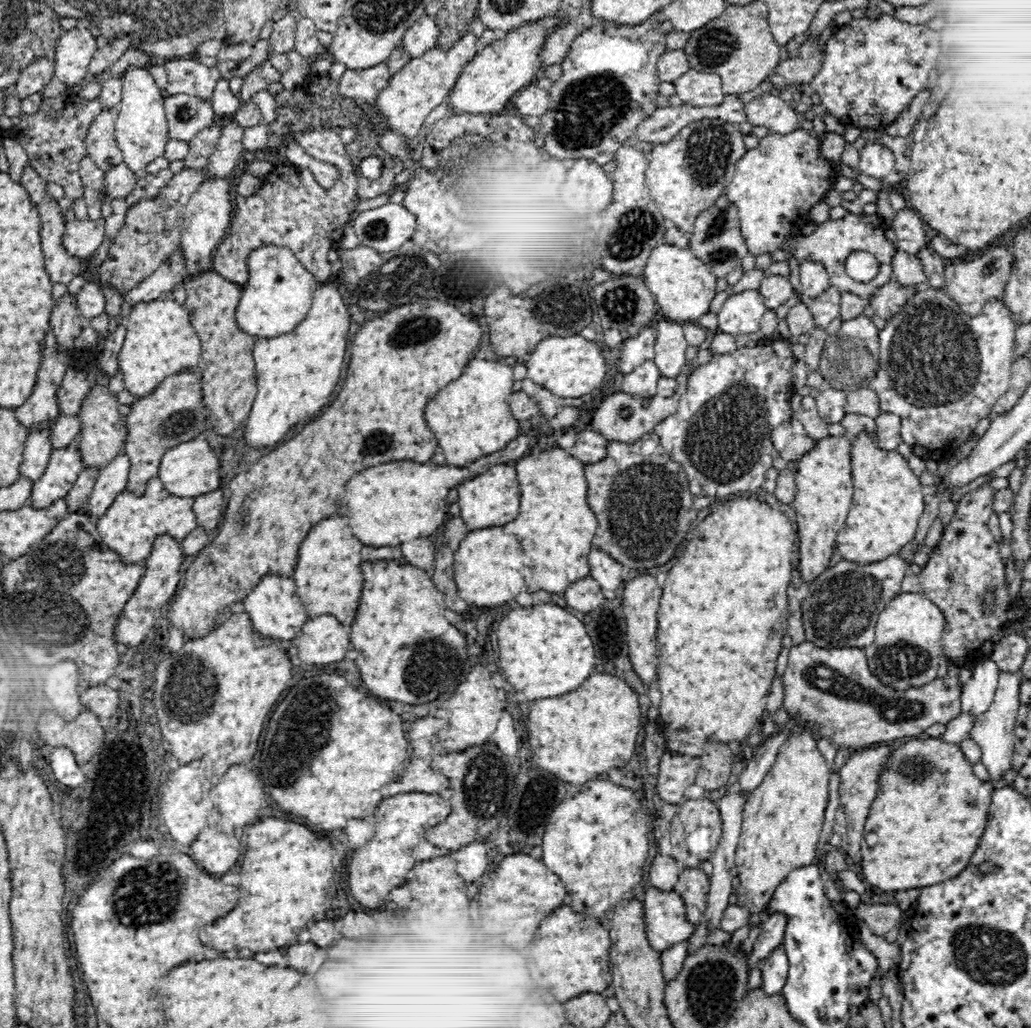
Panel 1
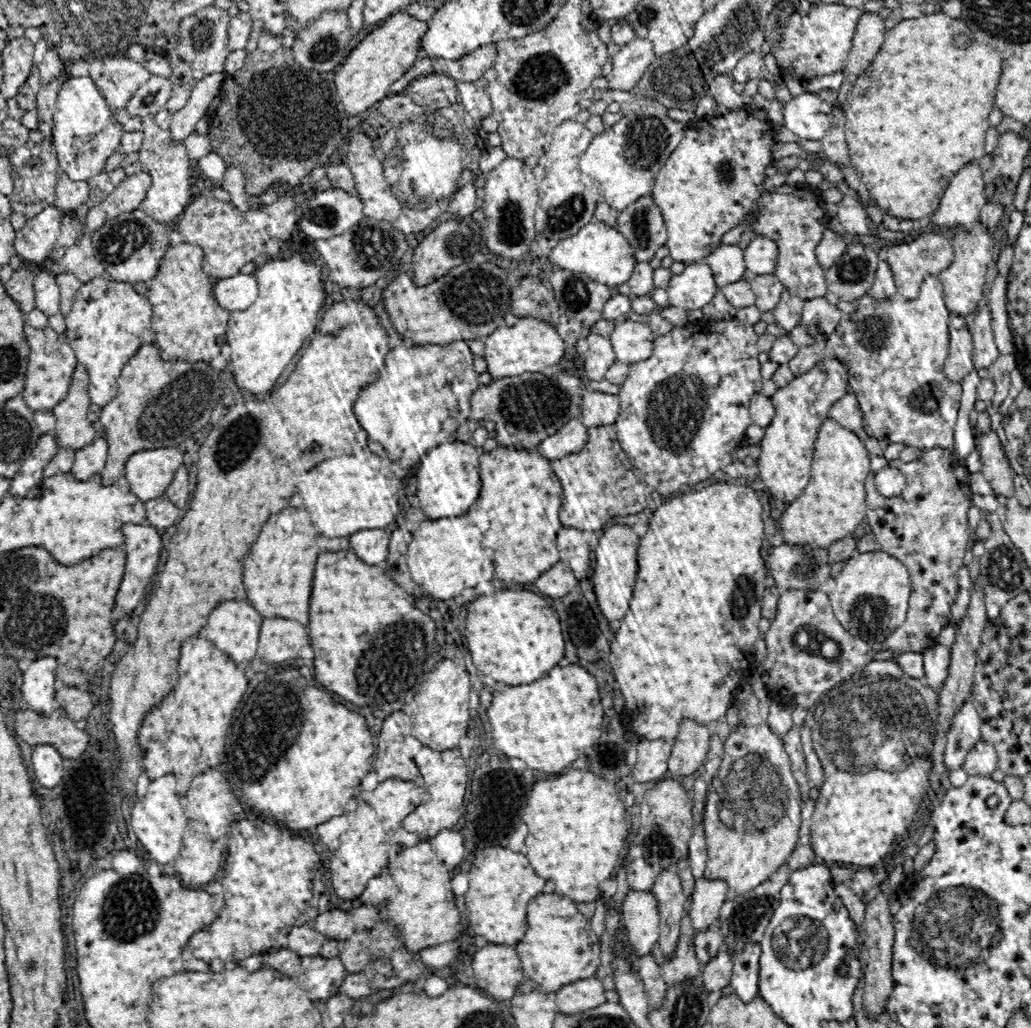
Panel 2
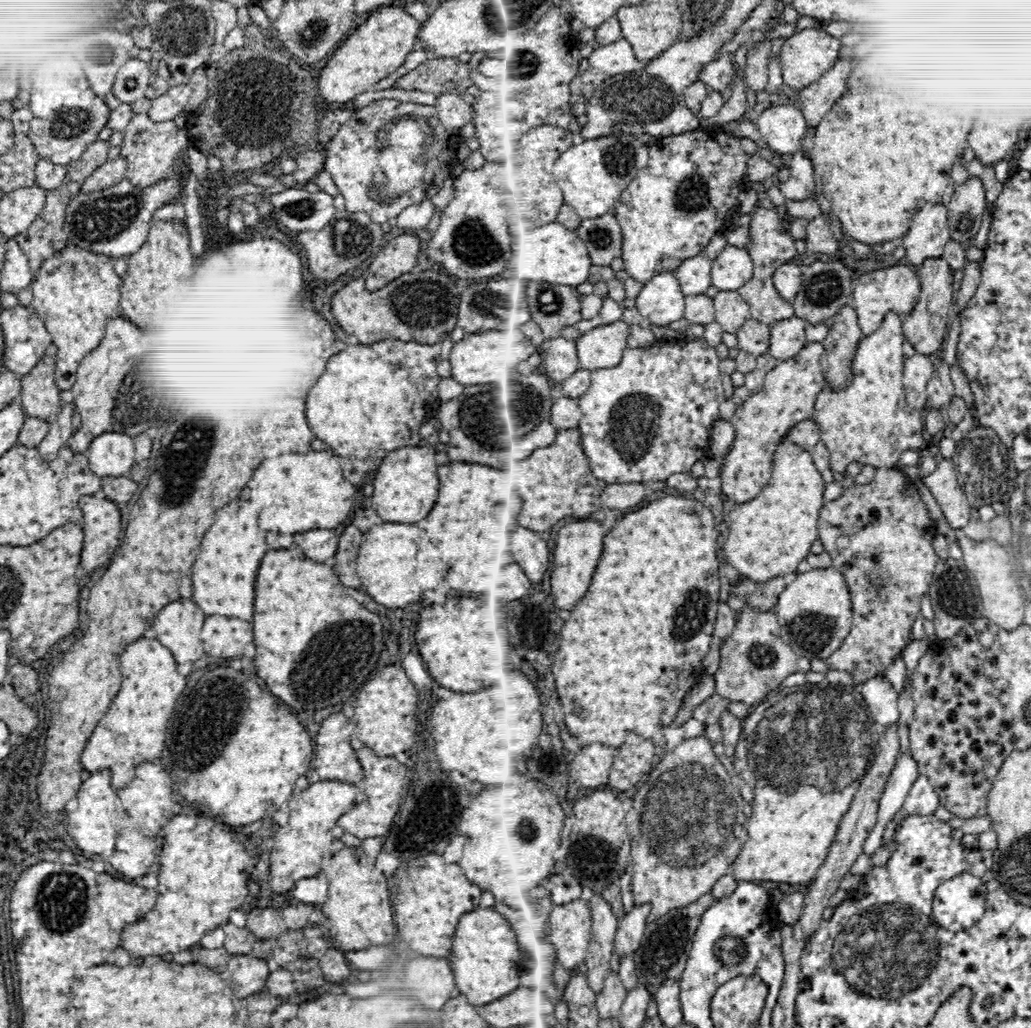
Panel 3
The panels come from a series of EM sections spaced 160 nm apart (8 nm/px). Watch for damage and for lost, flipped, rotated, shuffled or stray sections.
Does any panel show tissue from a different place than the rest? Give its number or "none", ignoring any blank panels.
none

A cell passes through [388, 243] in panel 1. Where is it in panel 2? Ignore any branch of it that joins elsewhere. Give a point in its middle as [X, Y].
[330, 213]

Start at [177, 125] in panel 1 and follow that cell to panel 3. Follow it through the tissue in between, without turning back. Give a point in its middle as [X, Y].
[133, 80]

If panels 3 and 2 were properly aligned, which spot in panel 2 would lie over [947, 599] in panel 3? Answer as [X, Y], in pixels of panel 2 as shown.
[1001, 573]

